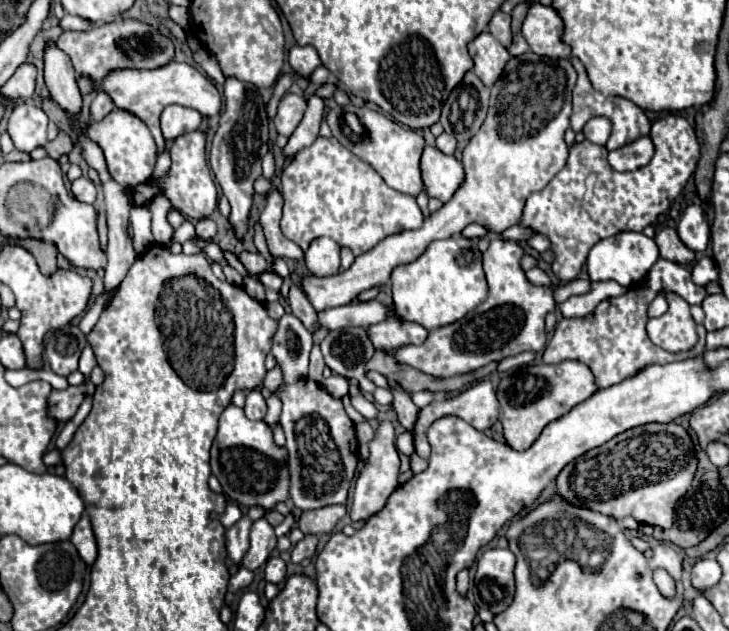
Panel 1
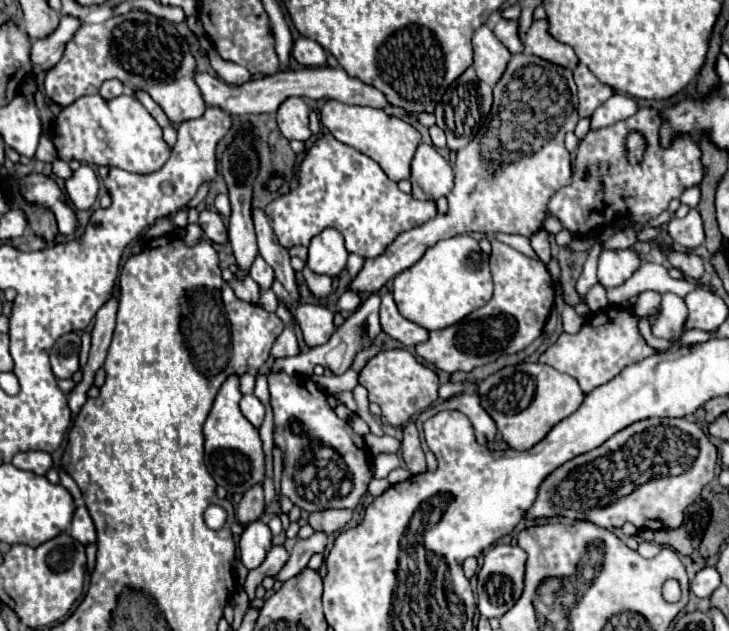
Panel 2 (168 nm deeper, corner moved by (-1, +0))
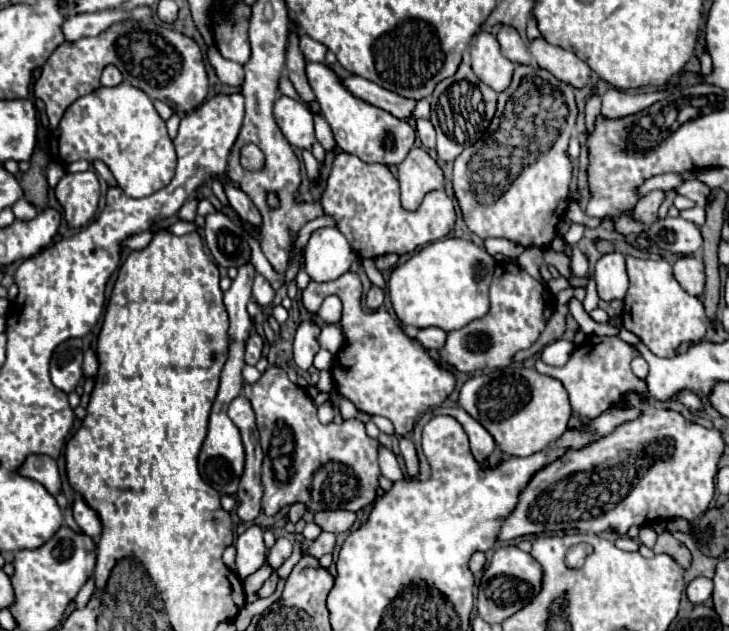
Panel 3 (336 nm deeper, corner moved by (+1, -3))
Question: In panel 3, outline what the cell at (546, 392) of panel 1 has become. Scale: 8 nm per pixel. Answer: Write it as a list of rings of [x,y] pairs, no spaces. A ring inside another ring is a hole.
[[[504,367],[476,375],[464,383],[458,397],[460,407],[474,417],[496,441],[496,445],[514,457],[528,457],[544,447],[552,447],[566,431],[572,415],[568,393],[562,383],[528,367]]]

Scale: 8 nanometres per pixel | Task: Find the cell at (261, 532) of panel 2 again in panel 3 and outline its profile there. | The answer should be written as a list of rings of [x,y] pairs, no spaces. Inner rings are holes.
[[[250,525],[236,539],[236,573],[240,579],[246,579],[250,573],[258,571],[266,561],[266,547],[262,541],[262,529]]]

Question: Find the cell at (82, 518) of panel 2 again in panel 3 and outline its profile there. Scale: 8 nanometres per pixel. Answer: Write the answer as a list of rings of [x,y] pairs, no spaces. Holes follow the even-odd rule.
[[[78,497],[74,503],[72,503],[72,515],[74,515],[74,521],[78,523],[78,527],[82,529],[82,533],[90,535],[94,541],[98,541],[100,533],[102,533],[102,523],[100,523],[100,517],[98,513],[82,499]]]

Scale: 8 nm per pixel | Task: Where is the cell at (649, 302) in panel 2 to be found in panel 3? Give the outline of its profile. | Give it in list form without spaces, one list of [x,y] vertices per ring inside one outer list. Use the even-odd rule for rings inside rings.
[[[626,257],[626,271],[630,277],[630,289],[624,299],[622,325],[634,333],[654,355],[672,357],[680,343],[698,343],[706,329],[708,317],[698,297],[688,295],[672,275],[672,265],[663,258],[640,259]]]

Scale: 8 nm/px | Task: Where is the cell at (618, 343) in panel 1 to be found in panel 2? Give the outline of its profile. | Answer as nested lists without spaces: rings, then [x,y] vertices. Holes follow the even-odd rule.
[[[610,304],[608,308],[588,316],[578,334],[562,332],[558,340],[540,356],[540,362],[574,376],[580,382],[584,394],[588,394],[594,388],[610,382],[624,366],[656,354],[656,348],[648,346],[648,342],[642,338],[638,322],[640,316],[634,314],[632,308]]]

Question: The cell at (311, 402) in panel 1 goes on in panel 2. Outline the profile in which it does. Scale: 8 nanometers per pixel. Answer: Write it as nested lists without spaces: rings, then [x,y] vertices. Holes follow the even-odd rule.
[[[268,374],[270,404],[274,410],[274,442],[284,452],[284,470],[282,470],[282,494],[288,496],[296,506],[306,512],[318,512],[328,508],[354,508],[360,496],[366,492],[370,482],[368,470],[368,448],[364,438],[358,436],[348,420],[336,416],[334,408],[328,404],[328,396],[314,384],[308,376],[286,376]]]

